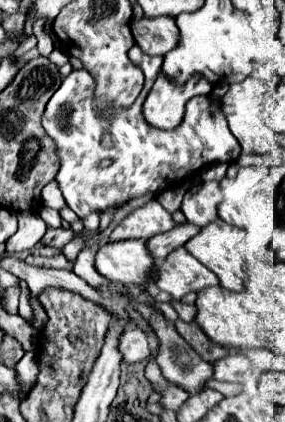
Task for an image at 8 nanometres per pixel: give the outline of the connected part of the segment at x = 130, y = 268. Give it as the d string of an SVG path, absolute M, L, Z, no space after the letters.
M119 241L105 243L97 253L97 265L101 275L121 285L147 287L155 273L155 259L145 241Z

